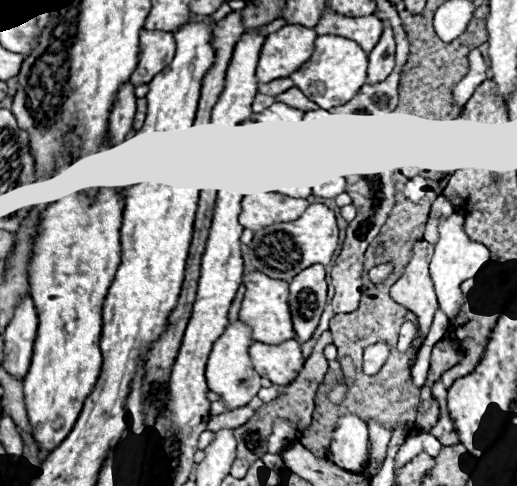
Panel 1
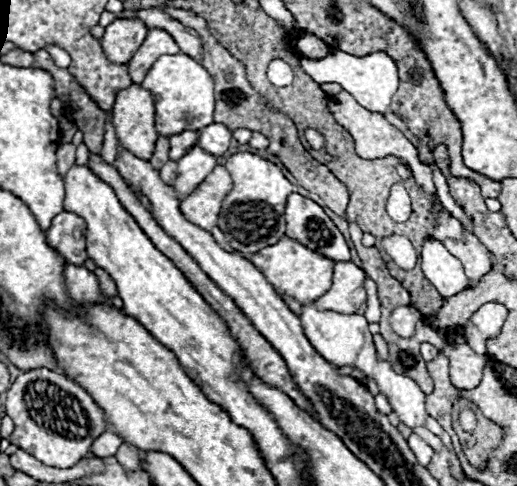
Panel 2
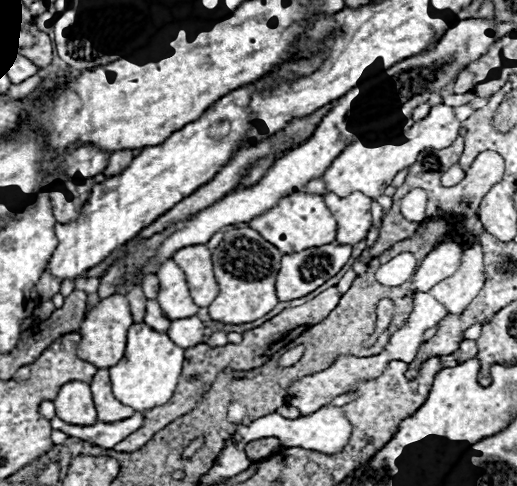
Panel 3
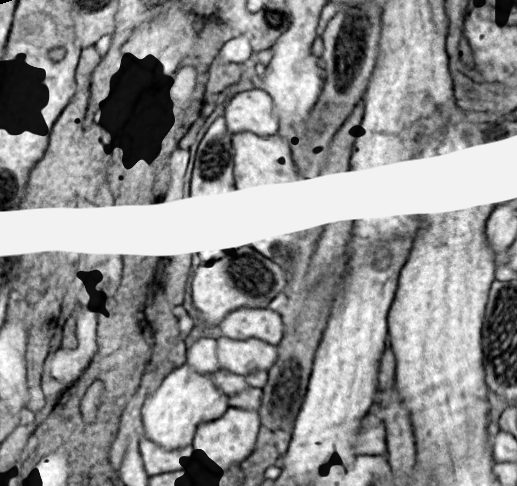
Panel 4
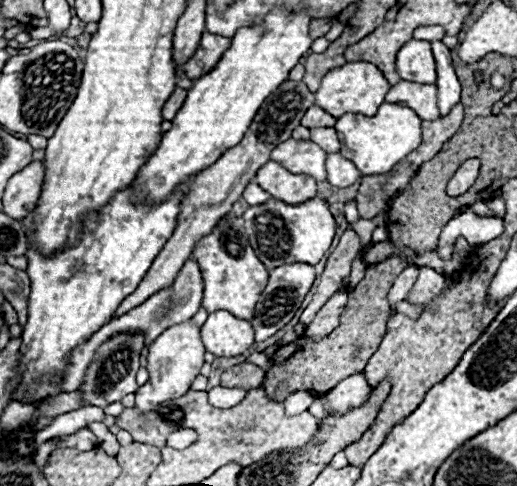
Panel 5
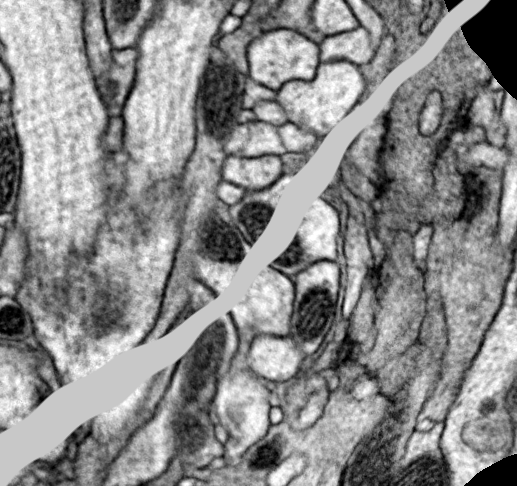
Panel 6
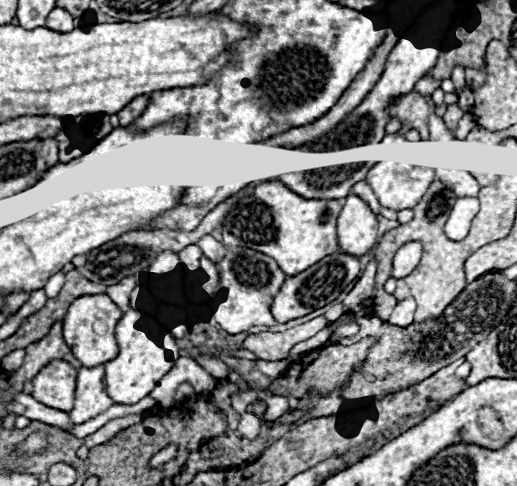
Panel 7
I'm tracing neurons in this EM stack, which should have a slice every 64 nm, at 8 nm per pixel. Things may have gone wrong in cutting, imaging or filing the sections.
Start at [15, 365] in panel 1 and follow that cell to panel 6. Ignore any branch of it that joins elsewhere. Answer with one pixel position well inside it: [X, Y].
[15, 251]

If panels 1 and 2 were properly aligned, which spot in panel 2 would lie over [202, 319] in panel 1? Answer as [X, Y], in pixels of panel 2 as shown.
[272, 325]

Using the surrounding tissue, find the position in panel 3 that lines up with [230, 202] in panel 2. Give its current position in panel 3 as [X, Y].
[220, 276]

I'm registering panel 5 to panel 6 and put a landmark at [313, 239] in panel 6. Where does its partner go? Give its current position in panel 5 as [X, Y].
[304, 242]

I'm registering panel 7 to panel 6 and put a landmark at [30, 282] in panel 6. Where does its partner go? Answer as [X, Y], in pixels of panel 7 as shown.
[259, 2]

